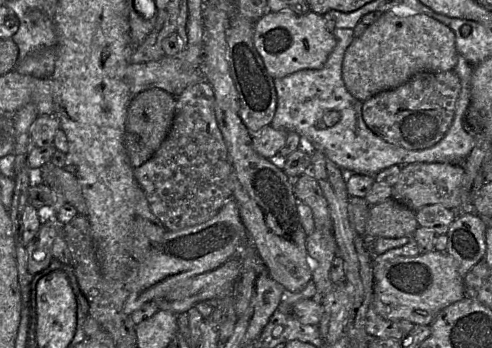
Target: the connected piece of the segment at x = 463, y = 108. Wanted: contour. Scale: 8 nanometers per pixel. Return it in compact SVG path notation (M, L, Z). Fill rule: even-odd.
M335 28L337 40L326 63L320 69L305 69L283 78L274 79L277 95L275 115L270 123L274 129L294 131L303 138L303 146L320 151L330 158L347 174L375 176L383 169L411 163L452 163L461 164L470 155L475 139L464 128L470 105L471 79L474 66L458 53L454 68L460 79L461 90L456 102L453 121L444 137L432 147L422 150L408 150L384 141L374 134L362 116L362 103L347 90L342 77L345 52L355 40L354 30Z

